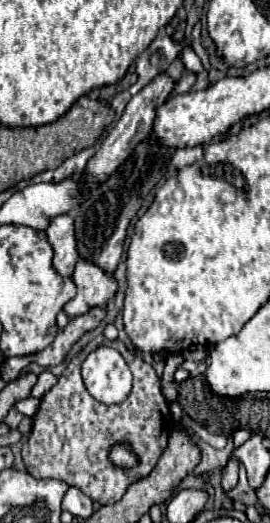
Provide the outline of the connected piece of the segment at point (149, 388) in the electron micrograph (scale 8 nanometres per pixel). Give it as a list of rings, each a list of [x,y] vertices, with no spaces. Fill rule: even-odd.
[[[98,335],[70,361],[58,383],[42,397],[42,403],[34,417],[32,433],[22,447],[22,459],[28,473],[36,479],[64,479],[68,485],[82,489],[92,501],[110,505],[122,499],[132,481],[146,477],[156,467],[172,429],[174,419],[162,395],[160,377],[156,375],[154,367],[136,357],[136,353],[128,351],[122,341],[110,343],[104,339],[104,335]],[[106,343],[122,353],[134,375],[132,393],[120,405],[104,405],[96,401],[86,391],[80,375],[82,361],[88,357],[88,353]],[[116,441],[128,441],[132,445],[132,449],[140,457],[140,463],[136,467],[118,469],[108,461],[108,451]]]

